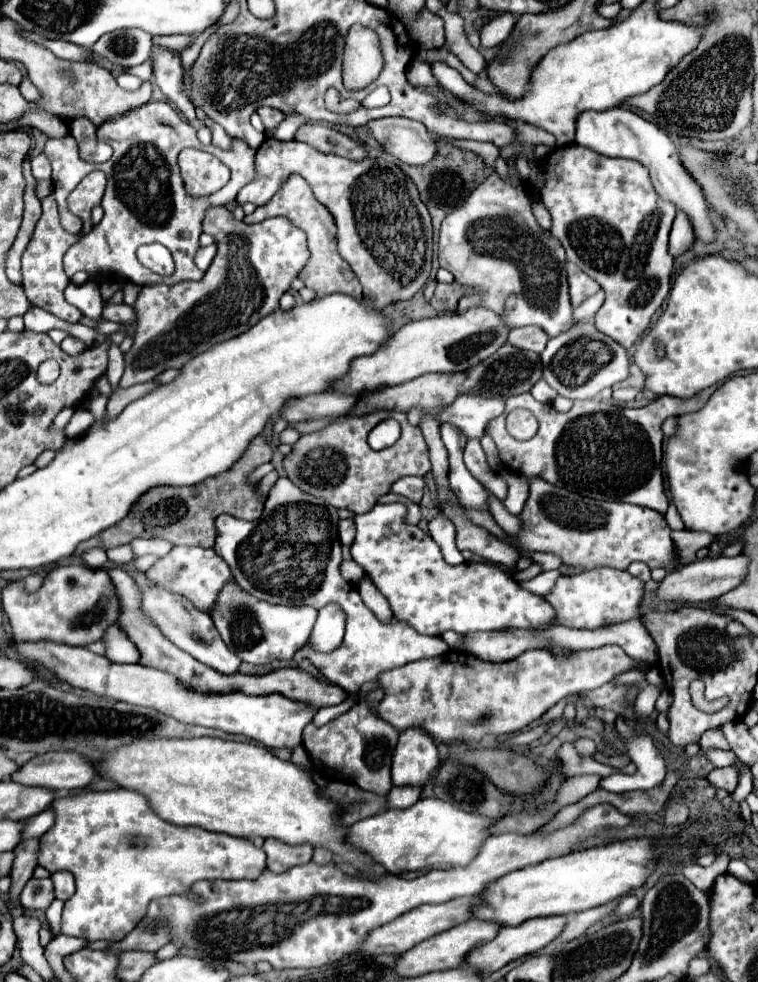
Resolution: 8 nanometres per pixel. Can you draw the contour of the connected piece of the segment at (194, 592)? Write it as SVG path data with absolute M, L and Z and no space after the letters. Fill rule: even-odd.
M176 546L168 556L160 558L146 572L146 578L152 584L164 586L168 592L188 598L198 610L204 610L206 614L210 614L212 608L216 606L216 596L220 594L220 590L228 582L234 584L232 572L228 570L228 564L224 562L224 558L220 558L212 548L198 548L198 546Z

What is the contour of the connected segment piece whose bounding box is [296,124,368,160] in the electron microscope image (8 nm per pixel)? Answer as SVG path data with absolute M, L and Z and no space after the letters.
M302 124L296 132L296 140L314 146L320 152L344 156L344 158L350 158L350 160L364 160L368 156L362 142L342 134L340 130L336 130L332 126Z

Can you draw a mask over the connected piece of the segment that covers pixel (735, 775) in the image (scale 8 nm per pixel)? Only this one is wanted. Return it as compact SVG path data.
M728 766L728 768L714 768L708 774L708 782L716 788L724 788L728 792L736 790L738 786L738 778L740 778L740 770L736 766Z

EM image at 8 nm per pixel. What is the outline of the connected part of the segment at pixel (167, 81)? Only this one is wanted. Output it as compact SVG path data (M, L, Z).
M154 46L152 48L152 74L154 74L156 82L162 82L160 90L164 92L164 96L168 100L172 100L184 112L184 116L190 122L196 120L194 106L182 90L184 70L182 70L182 64L180 64L180 54L170 50L170 48Z

